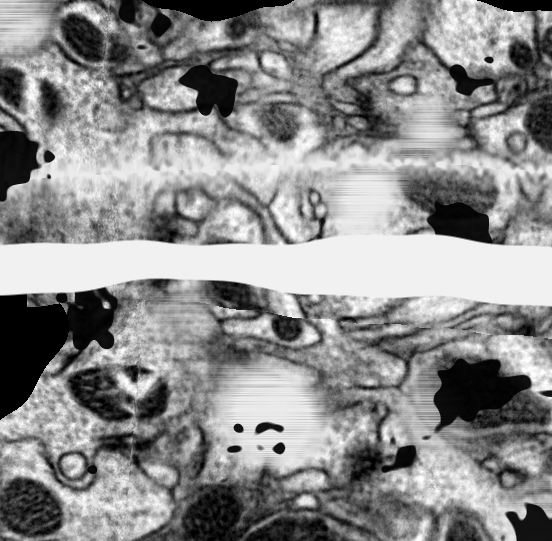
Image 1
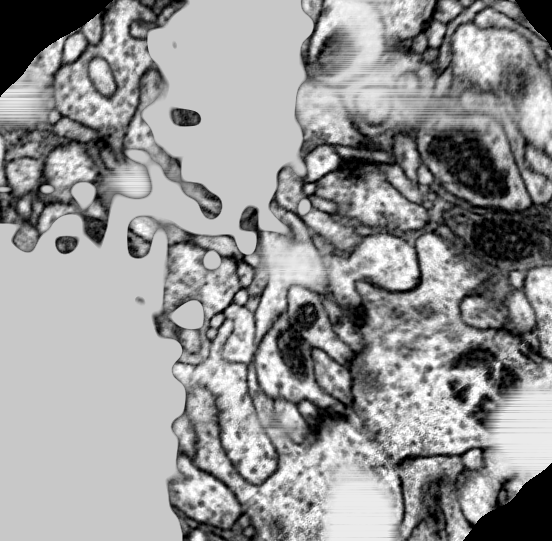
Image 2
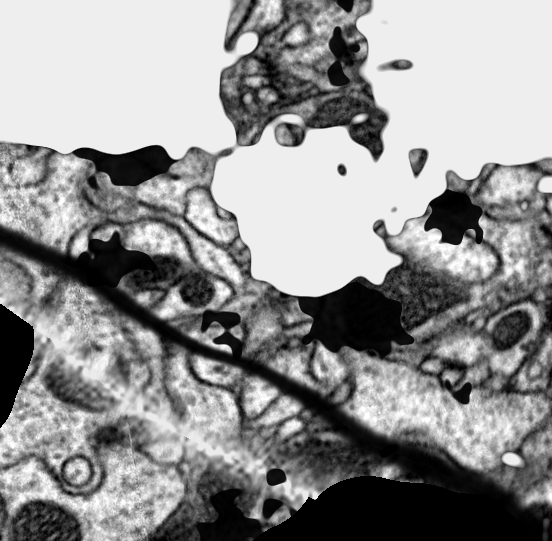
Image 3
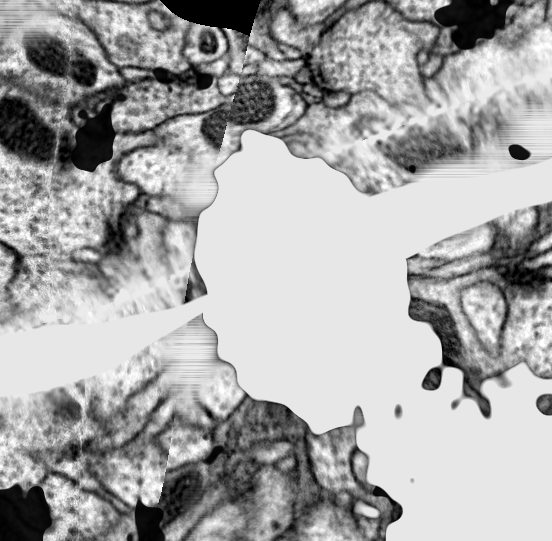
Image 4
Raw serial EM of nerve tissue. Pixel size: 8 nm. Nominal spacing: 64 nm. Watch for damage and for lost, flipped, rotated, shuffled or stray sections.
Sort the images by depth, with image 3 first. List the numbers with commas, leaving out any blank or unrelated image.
3, 1, 2, 4

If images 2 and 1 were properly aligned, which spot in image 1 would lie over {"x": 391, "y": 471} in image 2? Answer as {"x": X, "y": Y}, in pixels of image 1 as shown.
{"x": 88, "y": 238}

